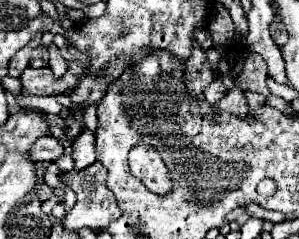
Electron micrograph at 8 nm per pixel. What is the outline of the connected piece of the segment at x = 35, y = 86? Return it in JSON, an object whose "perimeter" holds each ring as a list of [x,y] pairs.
{"perimeter":[[[78,56],[72,66],[68,68],[66,76],[60,80],[54,80],[50,70],[36,70],[36,68],[28,68],[22,78],[22,92],[24,94],[36,94],[36,96],[54,96],[54,94],[64,94],[64,92],[72,92],[74,82],[78,78],[78,74],[84,72],[84,64],[82,64],[84,56]]]}

